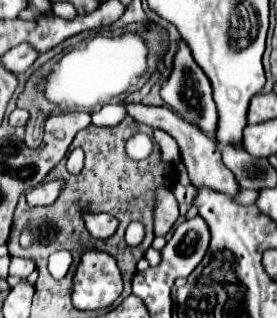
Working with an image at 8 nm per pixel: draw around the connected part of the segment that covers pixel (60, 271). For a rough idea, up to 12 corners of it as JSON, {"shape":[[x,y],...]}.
{"shape":[[62,250],[49,256],[48,270],[55,279],[69,271],[73,258]]}

